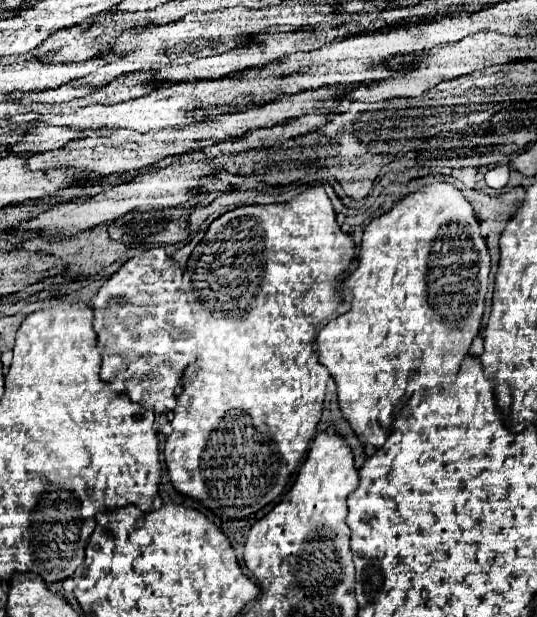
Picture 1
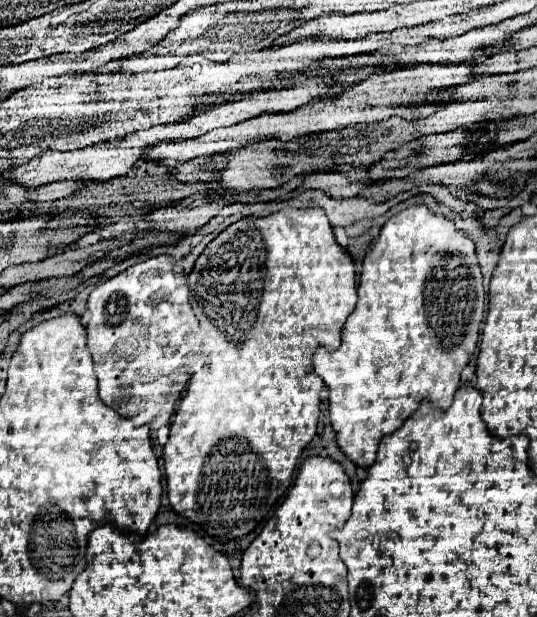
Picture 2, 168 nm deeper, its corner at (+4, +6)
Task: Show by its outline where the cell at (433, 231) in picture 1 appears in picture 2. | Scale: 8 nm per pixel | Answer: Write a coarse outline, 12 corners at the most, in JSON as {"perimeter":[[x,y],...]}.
{"perimeter":[[425,204],[363,260],[319,348],[355,466],[419,402],[451,406],[485,290],[475,244]]}

